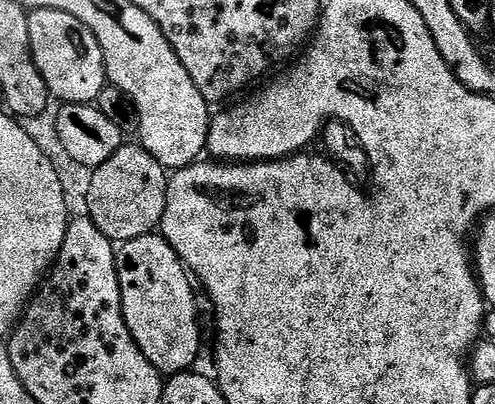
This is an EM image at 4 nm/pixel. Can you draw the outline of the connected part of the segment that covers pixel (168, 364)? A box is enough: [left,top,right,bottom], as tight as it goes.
[116,233,201,376]

